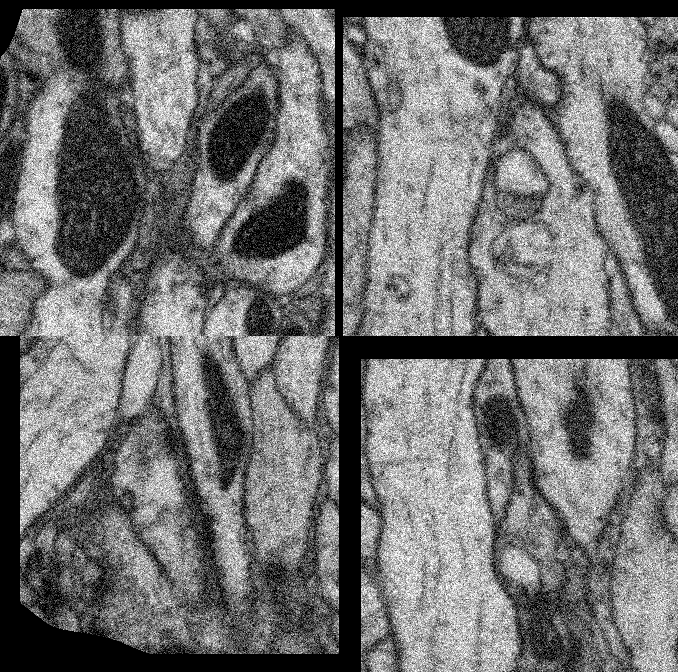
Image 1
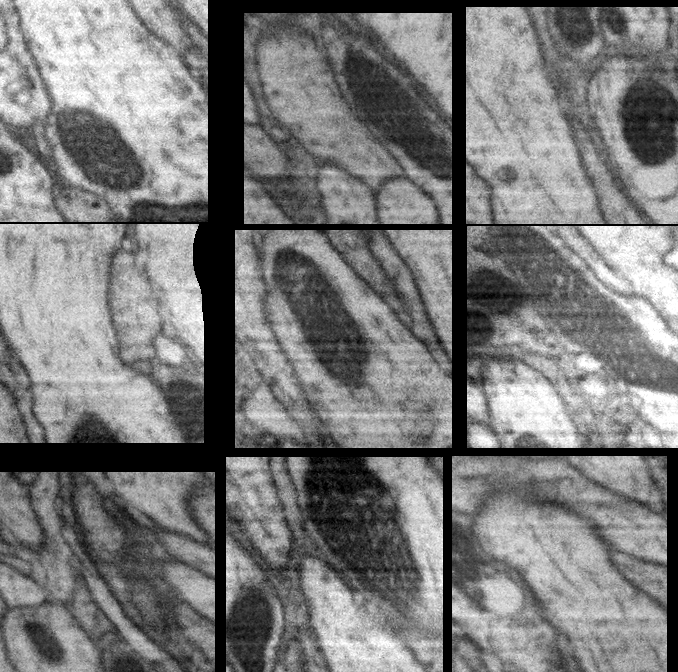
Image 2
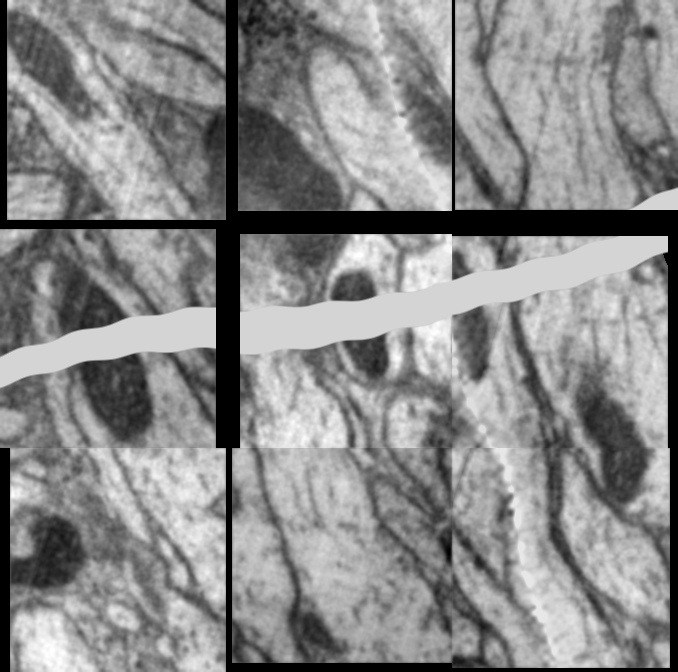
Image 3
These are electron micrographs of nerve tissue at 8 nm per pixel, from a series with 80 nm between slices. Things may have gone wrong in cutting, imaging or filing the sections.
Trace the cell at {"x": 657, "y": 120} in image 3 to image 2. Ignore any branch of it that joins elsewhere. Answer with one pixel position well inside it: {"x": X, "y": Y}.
{"x": 134, "y": 313}

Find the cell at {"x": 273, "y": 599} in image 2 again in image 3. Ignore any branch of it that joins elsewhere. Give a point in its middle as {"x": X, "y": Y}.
{"x": 461, "y": 473}

